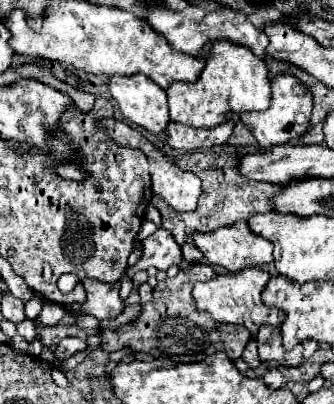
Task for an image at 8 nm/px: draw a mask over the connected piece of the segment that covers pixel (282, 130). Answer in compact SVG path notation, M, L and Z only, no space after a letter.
M280 73L272 79L272 105L266 111L258 111L258 113L244 113L242 115L242 123L252 131L252 135L256 137L256 141L262 147L270 147L270 145L282 145L288 143L292 139L302 137L308 127L310 127L310 115L312 115L312 93L306 85L302 85L296 77Z

